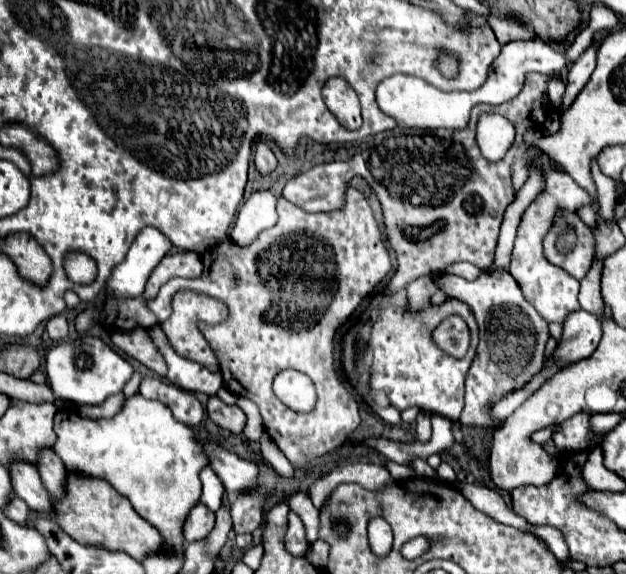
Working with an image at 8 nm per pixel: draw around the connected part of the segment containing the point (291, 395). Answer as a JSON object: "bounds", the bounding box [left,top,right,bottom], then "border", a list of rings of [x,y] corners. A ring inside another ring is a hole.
{"bounds":[273,370,316,412],"border":[[[284,370],[273,381],[275,395],[294,412],[308,412],[314,408],[316,392],[310,378],[302,372]]]}

